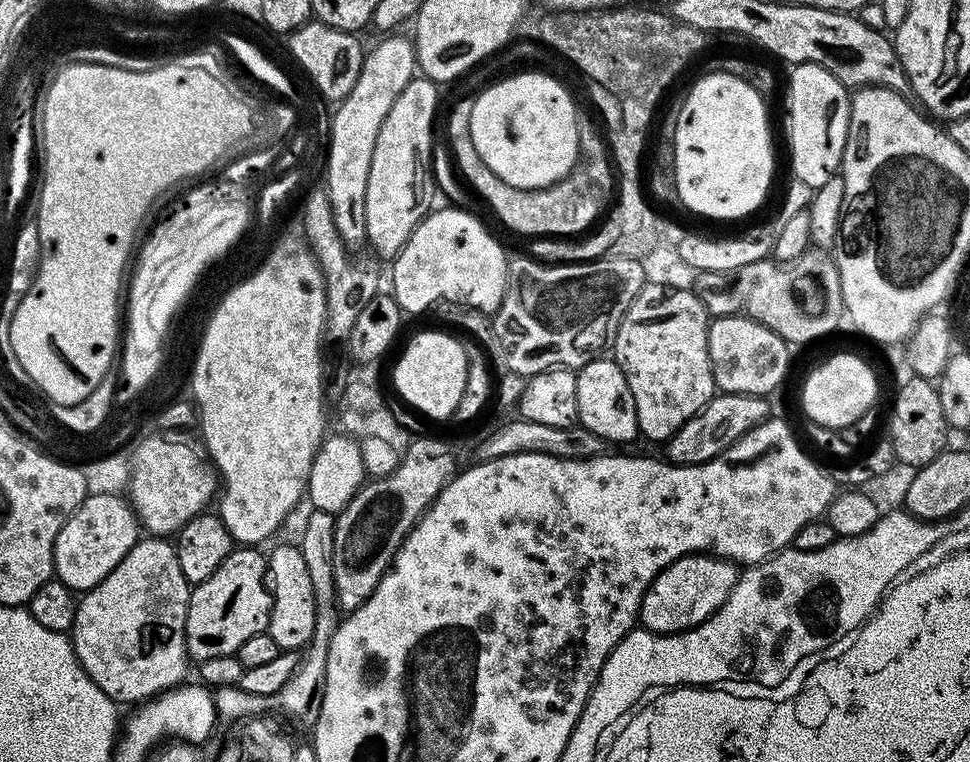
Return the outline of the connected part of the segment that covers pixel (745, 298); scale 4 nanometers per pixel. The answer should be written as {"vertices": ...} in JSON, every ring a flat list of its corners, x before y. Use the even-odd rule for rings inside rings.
{"vertices":[[809,250,798,258,783,262,767,258,729,272,701,272,695,278,696,297,708,311,709,317,745,316,772,329,776,335,794,346,830,333,846,316,840,271,836,268,835,259,824,250]]}

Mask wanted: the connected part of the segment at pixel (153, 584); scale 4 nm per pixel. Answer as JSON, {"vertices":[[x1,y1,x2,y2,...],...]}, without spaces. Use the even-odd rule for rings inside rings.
{"vertices":[[141,538,136,545,94,586,79,597,74,626,70,633,72,649,86,674,117,705,139,705,153,696,185,683,190,665,186,646,186,614,190,585,178,566,175,547,164,538]]}

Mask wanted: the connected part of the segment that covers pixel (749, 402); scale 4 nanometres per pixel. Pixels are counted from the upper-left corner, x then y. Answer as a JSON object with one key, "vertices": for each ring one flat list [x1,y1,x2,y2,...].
{"vertices":[[720,392,713,396,710,403,704,407,704,411,698,413,690,422,686,422,663,445,663,455,670,464,705,464,713,460,718,454,722,454,742,434,754,430,754,426,763,424,769,419,770,406,763,396,751,396,750,394,730,394]]}

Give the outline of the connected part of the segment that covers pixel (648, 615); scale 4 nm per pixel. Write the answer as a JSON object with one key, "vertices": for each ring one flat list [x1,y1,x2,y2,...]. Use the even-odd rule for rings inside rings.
{"vertices":[[693,554,678,558,654,578,640,603,639,623,650,632,685,632,706,622,730,598,738,579,737,565,718,556]]}

